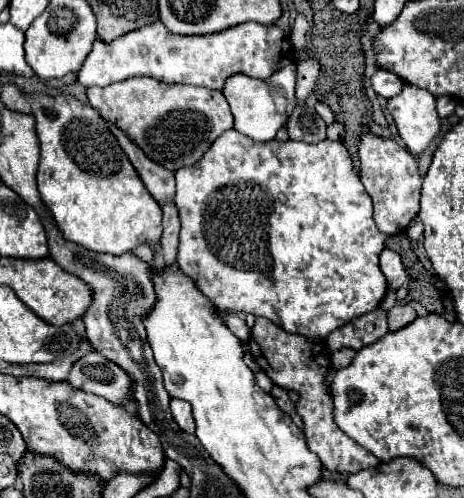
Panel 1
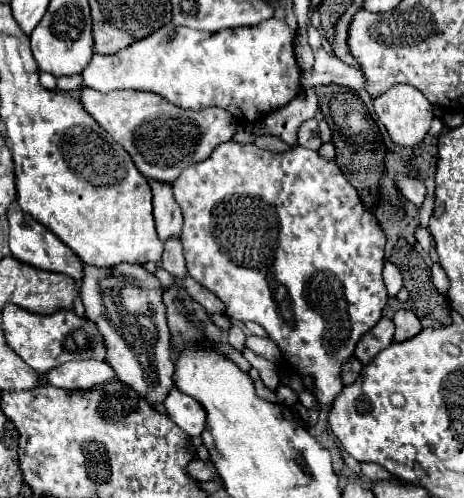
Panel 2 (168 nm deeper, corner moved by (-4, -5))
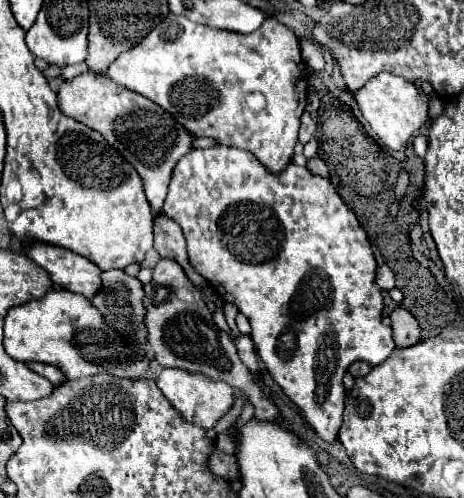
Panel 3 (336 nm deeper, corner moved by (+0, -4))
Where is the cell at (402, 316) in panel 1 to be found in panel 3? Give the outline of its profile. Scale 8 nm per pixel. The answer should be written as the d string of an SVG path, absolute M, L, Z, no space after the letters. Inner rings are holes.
M395 309L391 313L391 329L393 329L393 341L397 347L409 347L415 345L421 339L421 329L417 319L407 309Z

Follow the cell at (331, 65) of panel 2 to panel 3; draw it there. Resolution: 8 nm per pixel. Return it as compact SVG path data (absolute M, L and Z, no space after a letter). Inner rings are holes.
M303 39L301 41L301 55L303 55L303 61L313 67L315 71L323 71L325 69L325 59L323 59L323 51L319 45L315 45L313 41L307 41Z

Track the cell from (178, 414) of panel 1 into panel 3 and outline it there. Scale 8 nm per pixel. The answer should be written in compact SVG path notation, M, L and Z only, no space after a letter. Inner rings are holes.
M163 369L157 377L157 387L187 423L199 425L203 429L213 429L213 425L229 411L235 399L233 389L229 385L213 381L209 377L201 377L201 373L187 373L181 369Z

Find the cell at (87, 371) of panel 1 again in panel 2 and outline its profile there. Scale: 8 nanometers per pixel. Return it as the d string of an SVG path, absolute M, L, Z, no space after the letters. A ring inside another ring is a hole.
M83 360L83 362L65 362L63 366L51 368L45 378L51 386L63 388L63 390L81 390L81 388L93 388L97 384L103 384L111 380L111 366L97 360Z

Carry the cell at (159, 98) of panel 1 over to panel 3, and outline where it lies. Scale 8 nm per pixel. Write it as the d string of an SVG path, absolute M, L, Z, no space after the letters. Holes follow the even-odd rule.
M83 73L71 81L65 81L57 95L59 107L65 115L99 131L105 141L113 145L137 169L145 183L147 201L151 203L153 213L159 213L173 169L183 155L193 151L195 137L183 125L177 125L177 121L151 99L129 89L121 89L113 81L107 81L95 73Z

